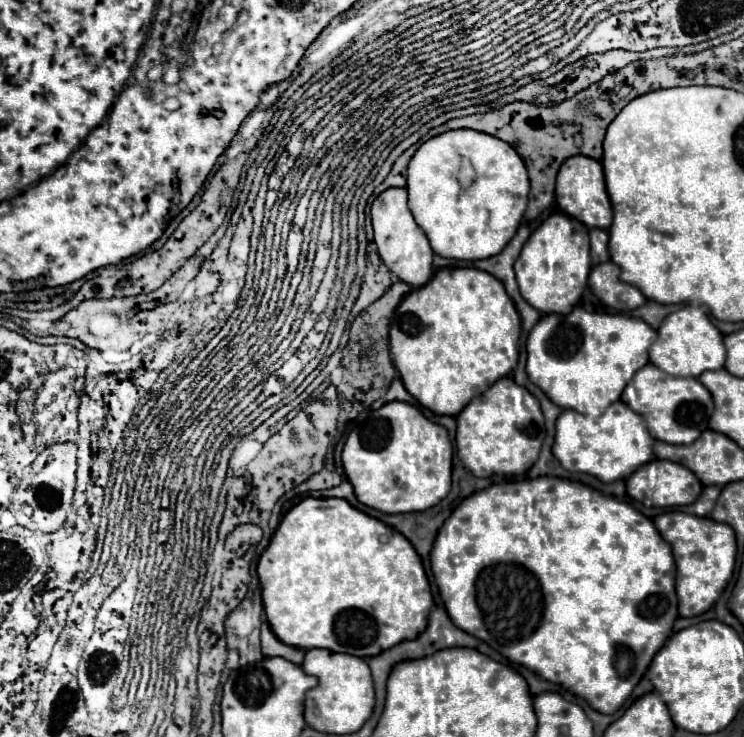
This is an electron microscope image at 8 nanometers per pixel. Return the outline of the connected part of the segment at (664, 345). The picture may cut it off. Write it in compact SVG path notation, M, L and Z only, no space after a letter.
M686 305L680 311L670 313L658 327L658 341L650 347L650 363L668 375L676 377L700 377L704 371L716 371L724 367L724 343L720 331L712 325L706 311L700 305Z

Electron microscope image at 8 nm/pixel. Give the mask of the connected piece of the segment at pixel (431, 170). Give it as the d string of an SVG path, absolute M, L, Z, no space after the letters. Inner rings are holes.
M446 131L420 145L416 155L408 165L408 207L430 241L436 255L458 261L478 261L498 255L506 243L516 235L528 203L528 173L524 161L508 143L492 139L492 135L480 135L480 131ZM470 163L474 177L472 181L462 181L462 165Z

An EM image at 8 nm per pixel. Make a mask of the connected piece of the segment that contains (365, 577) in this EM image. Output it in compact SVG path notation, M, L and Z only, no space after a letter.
M308 497L302 503L298 503L296 507L292 507L284 515L284 519L280 521L268 549L262 553L262 561L258 563L258 577L262 579L262 583L260 583L262 585L262 601L264 601L264 611L266 611L272 633L282 643L304 649L304 651L314 649L314 647L322 647L322 649L330 649L334 653L348 653L348 655L362 657L362 659L376 657L378 653L386 651L402 641L416 639L428 625L428 613L432 607L432 593L430 593L430 585L428 585L428 579L426 579L426 573L424 573L418 553L408 543L408 539L404 539L404 535L400 535L396 529L354 509L344 499L312 499L312 497Z

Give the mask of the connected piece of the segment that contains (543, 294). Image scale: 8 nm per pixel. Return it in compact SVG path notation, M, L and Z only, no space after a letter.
M564 213L550 215L526 241L514 271L520 293L532 307L542 313L568 315L568 311L580 304L587 287L590 274L588 229Z

